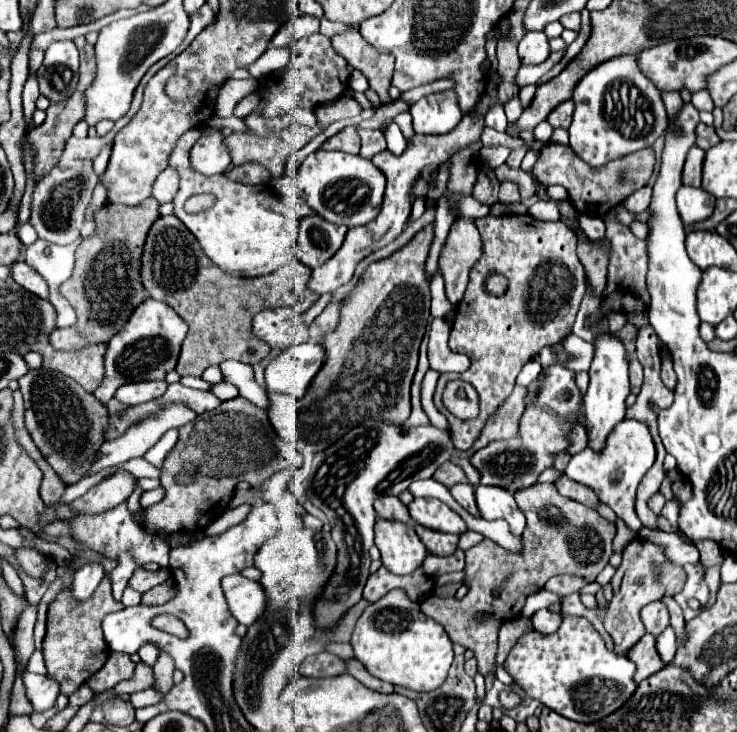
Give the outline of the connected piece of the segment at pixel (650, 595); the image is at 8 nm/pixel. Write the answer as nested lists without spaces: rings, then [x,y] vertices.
[[[637,537],[623,549],[623,561],[611,579],[613,601],[603,619],[605,631],[611,635],[617,655],[627,655],[627,651],[647,633],[639,619],[639,611],[647,603],[661,601],[663,597],[675,597],[677,593],[681,593],[685,579],[687,579],[687,575],[685,575],[683,567],[669,563],[663,549],[647,539]]]

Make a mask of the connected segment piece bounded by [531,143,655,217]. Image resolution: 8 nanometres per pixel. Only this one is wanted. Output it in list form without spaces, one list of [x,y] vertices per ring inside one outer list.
[[[547,143],[541,149],[539,159],[533,165],[531,173],[535,173],[535,177],[547,187],[549,185],[563,185],[569,191],[571,205],[581,215],[603,217],[613,207],[623,203],[633,191],[647,185],[647,181],[649,181],[649,177],[653,173],[653,167],[655,167],[655,151],[653,151],[653,147],[635,151],[631,155],[625,155],[623,159],[613,159],[611,163],[597,169],[597,167],[589,167],[587,163],[583,163],[569,145]]]

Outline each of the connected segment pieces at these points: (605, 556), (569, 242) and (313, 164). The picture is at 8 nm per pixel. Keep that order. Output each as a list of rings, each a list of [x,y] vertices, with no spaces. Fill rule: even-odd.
[[[537,483],[517,491],[515,501],[527,517],[523,555],[507,553],[491,539],[483,539],[479,545],[465,551],[469,593],[462,599],[445,598],[432,593],[425,603],[421,603],[421,611],[427,617],[439,621],[453,643],[459,643],[475,653],[479,673],[483,677],[495,675],[497,633],[501,623],[517,619],[529,595],[541,591],[549,577],[561,573],[579,575],[593,583],[613,553],[611,543],[615,537],[615,523],[603,519],[597,511],[585,507],[583,503],[559,495],[553,483]],[[479,613],[487,613],[487,617],[481,619]]]
[[[503,215],[475,219],[475,225],[481,235],[483,253],[471,269],[469,285],[457,307],[457,317],[449,335],[449,349],[465,353],[471,359],[471,367],[465,373],[441,373],[435,391],[435,405],[447,417],[459,451],[475,443],[485,419],[511,395],[521,367],[543,347],[571,333],[571,325],[585,295],[585,271],[577,259],[577,237],[563,221],[545,223],[531,215]],[[491,271],[509,279],[509,291],[503,297],[493,297],[483,289],[483,281]],[[453,379],[467,381],[475,387],[479,395],[477,419],[463,421],[445,409],[441,395],[445,385]]]
[[[319,149],[299,165],[295,177],[303,201],[329,223],[357,227],[369,223],[379,213],[379,203],[383,201],[385,191],[385,175],[361,155]]]

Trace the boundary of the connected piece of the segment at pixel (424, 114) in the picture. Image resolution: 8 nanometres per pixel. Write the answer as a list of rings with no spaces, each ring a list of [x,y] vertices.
[[[441,91],[421,97],[411,105],[413,129],[423,135],[441,135],[453,131],[463,117],[455,91]]]

